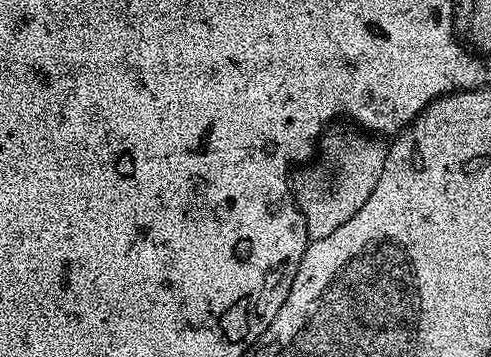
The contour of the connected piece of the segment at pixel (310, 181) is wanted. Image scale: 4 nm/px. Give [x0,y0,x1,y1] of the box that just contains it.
[296,132,387,242]

